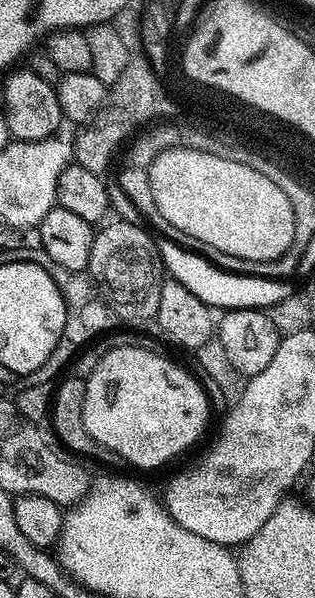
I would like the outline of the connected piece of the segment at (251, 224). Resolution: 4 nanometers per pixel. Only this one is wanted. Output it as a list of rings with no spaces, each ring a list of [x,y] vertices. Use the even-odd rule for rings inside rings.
[[[173,148],[158,156],[148,171],[160,214],[164,214],[176,230],[184,230],[184,234],[192,234],[192,238],[200,238],[201,242],[208,242],[208,246],[216,246],[216,250],[254,256],[254,260],[264,263],[269,259],[280,259],[286,246],[293,242],[294,214],[289,194],[280,190],[272,178],[260,174],[252,166],[242,165],[239,159],[230,161],[226,154]]]

